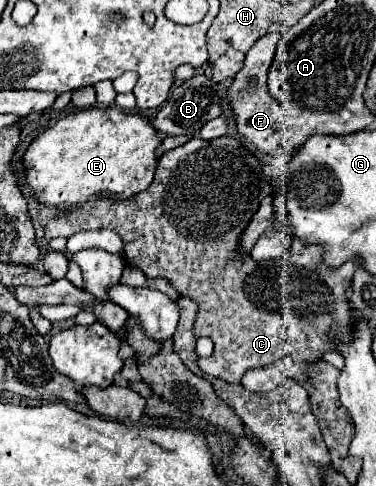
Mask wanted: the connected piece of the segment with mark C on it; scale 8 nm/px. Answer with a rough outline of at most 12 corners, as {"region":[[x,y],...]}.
{"region":[[193,137],[153,183],[51,219],[111,229],[197,303],[227,383],[355,339],[355,261],[233,259],[271,193],[237,139]]}

